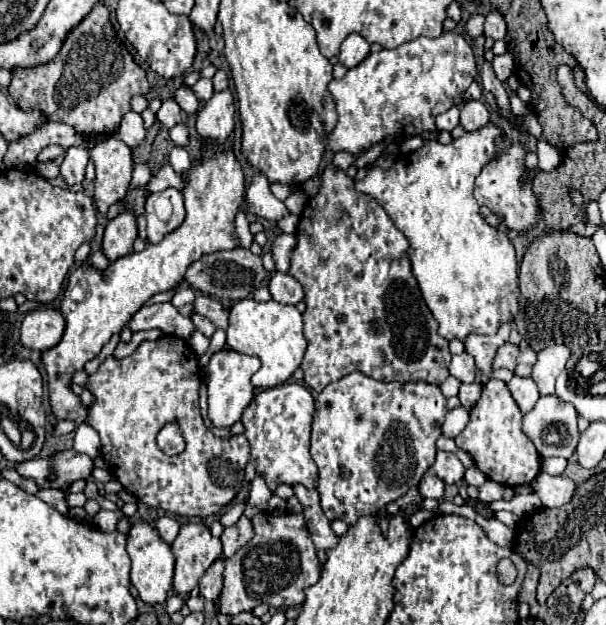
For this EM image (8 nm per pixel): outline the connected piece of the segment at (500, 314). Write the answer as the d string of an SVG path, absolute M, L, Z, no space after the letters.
M489 122L485 128L467 132L447 146L439 144L437 140L429 140L417 152L399 156L397 164L393 164L389 170L373 168L361 182L355 184L359 192L373 196L385 208L393 224L407 236L411 246L409 258L413 276L419 282L425 304L439 324L439 334L447 340L465 340L467 334L495 334L499 324L513 320L519 310L515 248L507 234L497 232L485 222L485 218L479 214L479 204L473 198L473 182L481 168L495 156L495 140L499 134L499 128Z

